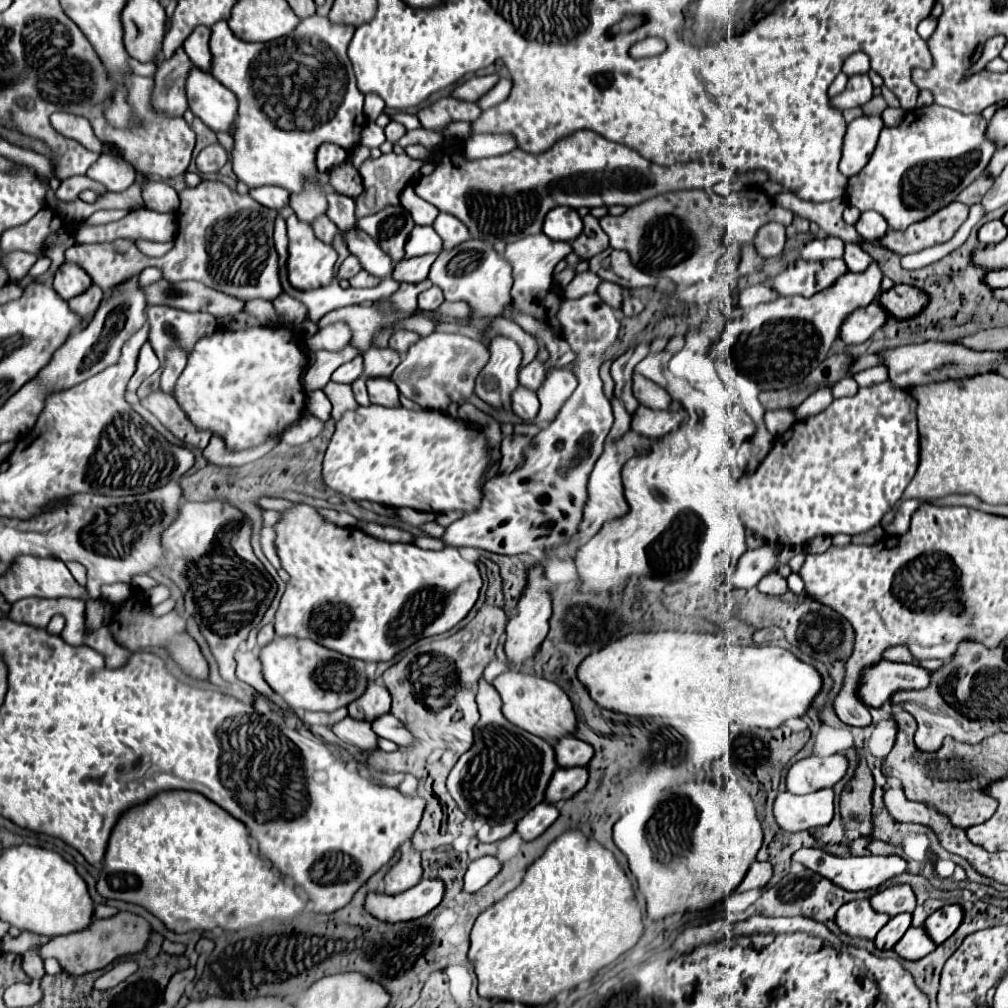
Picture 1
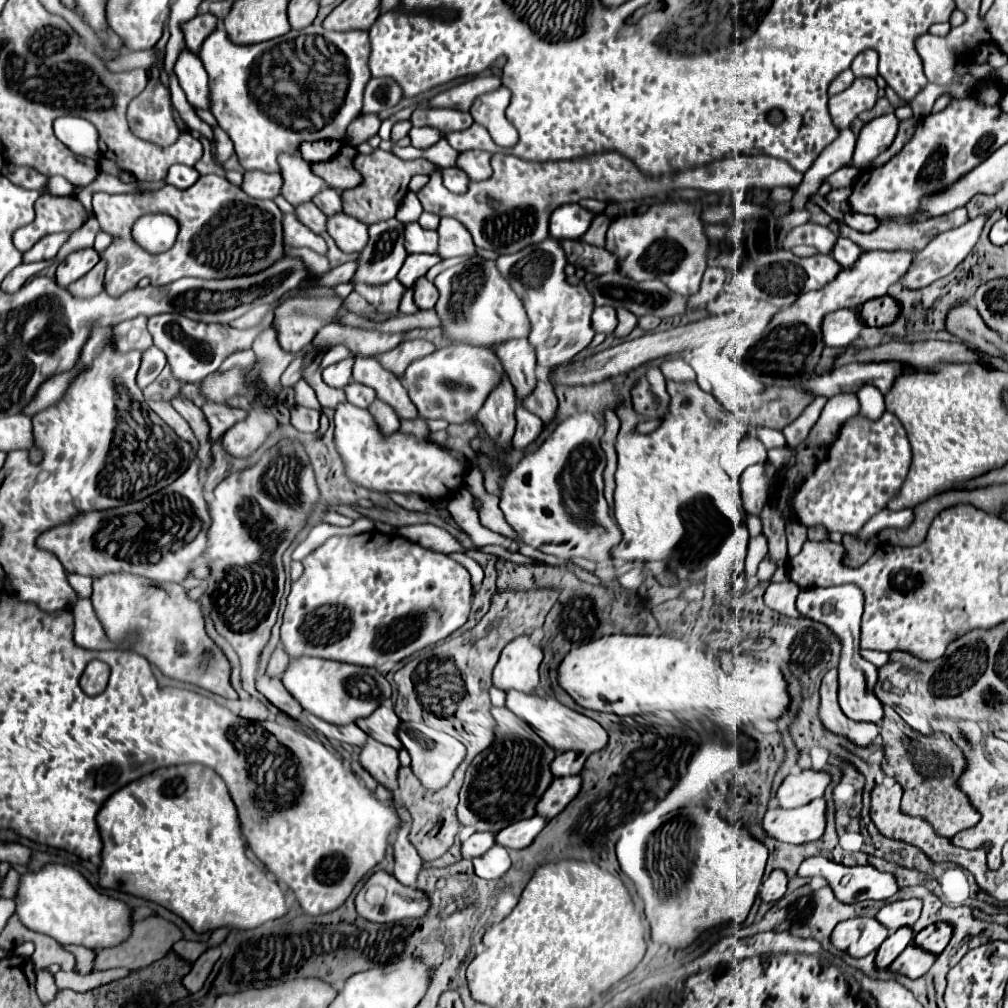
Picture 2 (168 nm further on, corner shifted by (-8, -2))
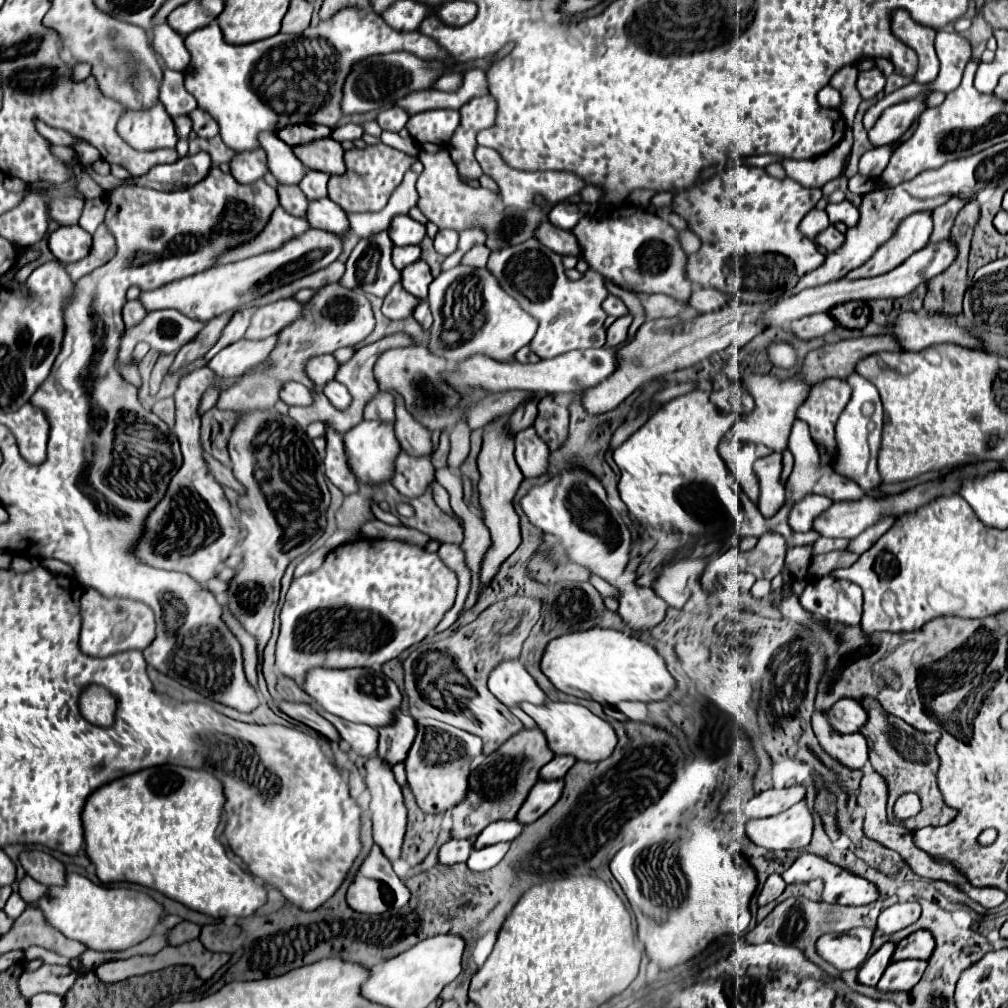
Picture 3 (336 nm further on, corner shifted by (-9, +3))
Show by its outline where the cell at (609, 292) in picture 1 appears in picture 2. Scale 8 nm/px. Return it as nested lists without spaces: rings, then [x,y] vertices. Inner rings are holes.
[[[616,309],[618,313],[618,327],[614,331],[616,337],[626,337],[638,323],[638,317],[634,317],[634,313],[630,313],[628,309]]]

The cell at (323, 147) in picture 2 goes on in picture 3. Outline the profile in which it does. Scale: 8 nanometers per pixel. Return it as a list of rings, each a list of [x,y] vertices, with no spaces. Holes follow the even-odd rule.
[[[295,124],[291,128],[281,128],[279,132],[275,132],[285,144],[295,146],[295,144],[307,144],[319,138],[327,138],[331,136],[331,130],[327,126],[319,126],[319,124]]]

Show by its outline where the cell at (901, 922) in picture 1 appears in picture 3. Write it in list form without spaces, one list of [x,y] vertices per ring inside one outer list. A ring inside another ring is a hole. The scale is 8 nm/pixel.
[[[883,944],[873,956],[869,956],[863,966],[859,968],[859,974],[857,974],[857,982],[863,984],[863,986],[877,986],[881,974],[885,972],[887,964],[891,962],[891,956],[893,956],[893,950],[895,950],[895,944]]]

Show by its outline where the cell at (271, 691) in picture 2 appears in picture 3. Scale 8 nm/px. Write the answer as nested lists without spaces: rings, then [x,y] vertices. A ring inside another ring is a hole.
[[[281,700],[277,704],[287,716],[291,716],[293,720],[299,720],[303,724],[307,724],[309,728],[313,728],[315,732],[323,734],[329,740],[341,740],[339,732],[335,732],[335,726],[331,722],[327,722],[321,714],[317,714],[309,704],[293,704],[293,702],[285,702]]]

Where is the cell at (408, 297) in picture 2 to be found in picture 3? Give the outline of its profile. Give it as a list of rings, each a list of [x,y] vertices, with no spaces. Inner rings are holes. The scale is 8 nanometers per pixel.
[[[421,302],[417,308],[415,308],[415,320],[423,326],[423,330],[429,330],[431,328],[431,322],[433,322],[433,318],[431,318],[431,312],[429,312],[429,306],[427,306],[427,302]]]

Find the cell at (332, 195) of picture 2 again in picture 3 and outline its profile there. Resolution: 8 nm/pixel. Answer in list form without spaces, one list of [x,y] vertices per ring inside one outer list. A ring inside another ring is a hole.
[[[307,168],[303,180],[299,182],[299,188],[309,200],[317,200],[327,196],[327,180],[329,176],[325,172],[311,172],[311,168]]]

